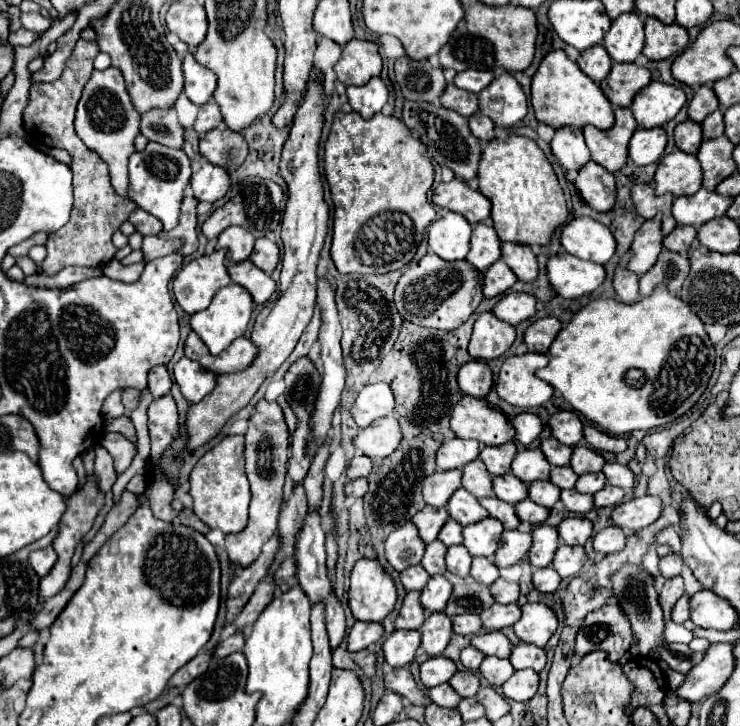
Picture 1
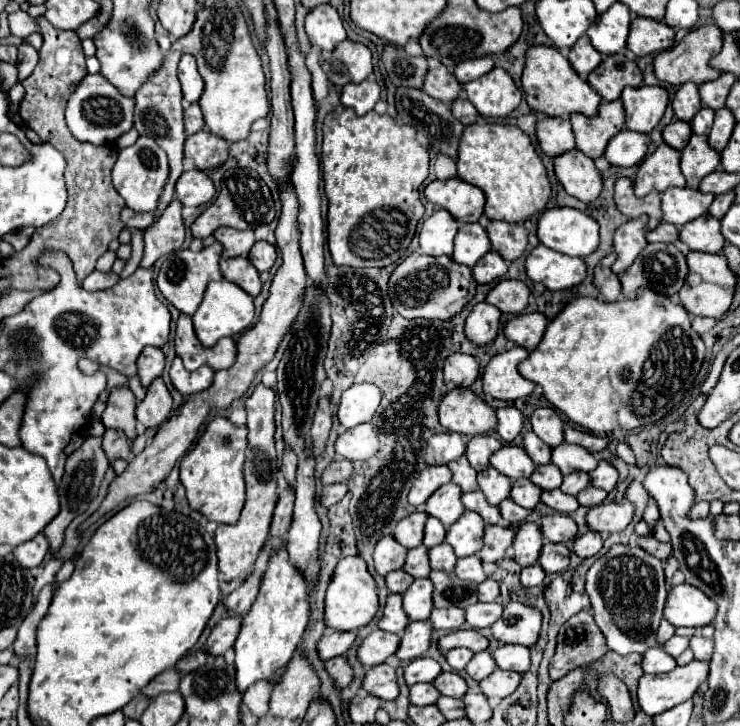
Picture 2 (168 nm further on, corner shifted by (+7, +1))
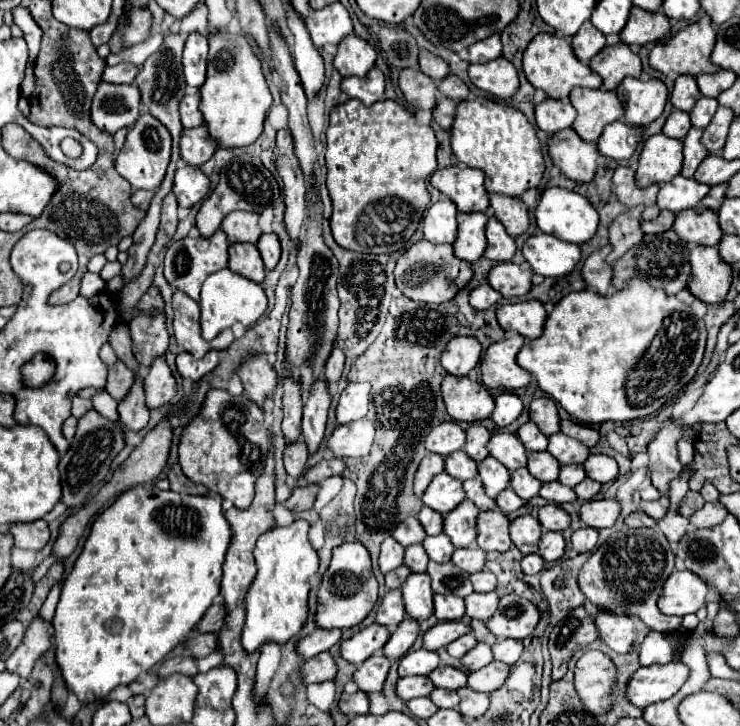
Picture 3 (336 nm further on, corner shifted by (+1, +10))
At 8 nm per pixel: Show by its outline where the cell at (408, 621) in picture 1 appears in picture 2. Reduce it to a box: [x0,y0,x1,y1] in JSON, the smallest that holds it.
[379,594,409,634]

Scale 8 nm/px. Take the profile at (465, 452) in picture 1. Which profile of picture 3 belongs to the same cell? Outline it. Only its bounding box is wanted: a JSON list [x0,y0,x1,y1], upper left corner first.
[425,421,465,457]

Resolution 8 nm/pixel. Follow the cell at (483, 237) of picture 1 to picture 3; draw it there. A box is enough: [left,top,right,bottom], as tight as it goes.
[453,213,487,263]

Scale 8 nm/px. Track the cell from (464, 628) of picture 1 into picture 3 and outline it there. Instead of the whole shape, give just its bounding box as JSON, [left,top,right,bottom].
[433,595,465,621]

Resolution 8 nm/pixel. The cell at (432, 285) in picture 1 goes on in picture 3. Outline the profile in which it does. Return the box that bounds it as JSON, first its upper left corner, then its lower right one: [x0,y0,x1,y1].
[395,241,473,303]

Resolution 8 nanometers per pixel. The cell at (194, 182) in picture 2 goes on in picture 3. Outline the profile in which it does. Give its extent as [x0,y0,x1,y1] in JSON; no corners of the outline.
[173,165,209,207]

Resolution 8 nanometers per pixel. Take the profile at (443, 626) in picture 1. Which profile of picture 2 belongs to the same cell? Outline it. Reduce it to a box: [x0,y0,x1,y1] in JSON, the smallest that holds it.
[397,620,433,660]

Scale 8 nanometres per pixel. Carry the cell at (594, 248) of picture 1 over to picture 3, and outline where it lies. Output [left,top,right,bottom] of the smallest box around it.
[535,187,599,245]

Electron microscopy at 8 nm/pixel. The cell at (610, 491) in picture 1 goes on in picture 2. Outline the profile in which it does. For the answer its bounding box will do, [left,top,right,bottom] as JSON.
[577,486,607,508]

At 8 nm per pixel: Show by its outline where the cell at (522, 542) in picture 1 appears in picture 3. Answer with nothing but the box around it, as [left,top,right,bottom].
[475,511,511,551]

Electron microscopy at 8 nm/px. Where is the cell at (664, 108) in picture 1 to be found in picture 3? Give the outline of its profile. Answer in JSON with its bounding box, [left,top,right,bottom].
[617,77,667,127]

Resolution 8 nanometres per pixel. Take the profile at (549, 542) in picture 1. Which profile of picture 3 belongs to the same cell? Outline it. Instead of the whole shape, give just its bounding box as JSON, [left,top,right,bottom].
[509,515,541,555]

